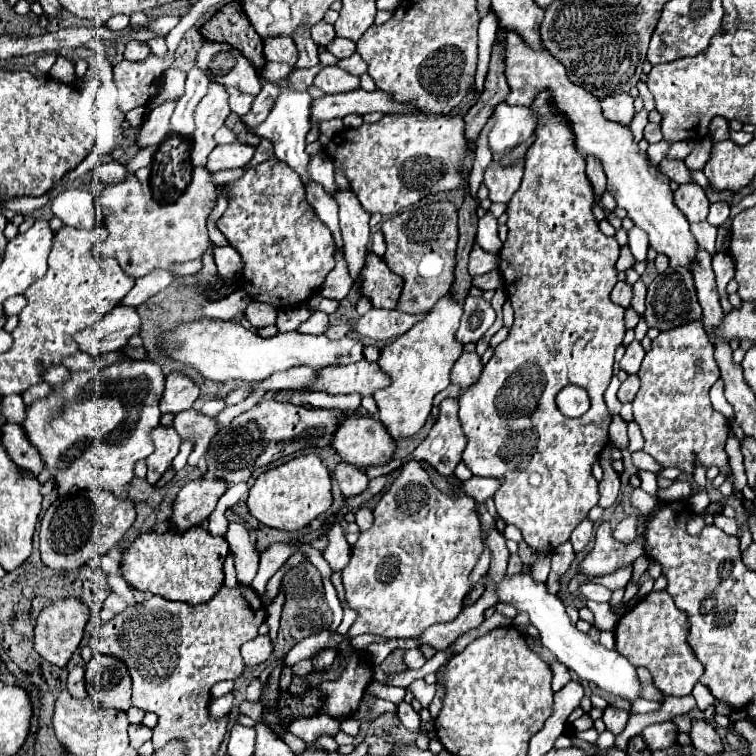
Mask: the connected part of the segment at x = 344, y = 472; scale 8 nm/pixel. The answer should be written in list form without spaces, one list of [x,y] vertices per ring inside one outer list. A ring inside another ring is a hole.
[[[345,461],[337,463],[335,465],[335,471],[333,471],[333,477],[335,481],[339,483],[339,489],[341,493],[349,499],[349,497],[355,497],[355,495],[361,495],[365,489],[367,489],[367,483],[369,483],[369,477],[365,471],[357,469],[355,465],[349,465]]]

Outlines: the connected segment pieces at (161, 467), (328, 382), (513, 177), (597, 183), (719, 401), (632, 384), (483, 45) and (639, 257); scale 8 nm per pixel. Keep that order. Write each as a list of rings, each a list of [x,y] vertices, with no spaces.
[[[157,425],[151,431],[151,441],[155,451],[145,459],[147,461],[147,481],[157,483],[159,477],[165,473],[165,469],[171,465],[175,455],[179,453],[181,437],[175,431],[175,427]]]
[[[359,361],[343,367],[327,367],[323,373],[317,373],[317,391],[327,391],[331,395],[373,395],[379,389],[385,389],[391,383],[391,377],[379,369],[377,363]]]
[[[523,159],[515,161],[509,167],[503,167],[499,161],[493,161],[487,171],[483,183],[489,187],[489,199],[507,203],[511,195],[519,189],[523,177]]]
[[[589,155],[585,161],[587,161],[587,177],[589,177],[591,185],[593,185],[593,191],[595,191],[595,195],[601,195],[601,193],[605,193],[607,179],[605,179],[603,167],[601,167],[601,165],[599,165],[599,161],[597,161],[595,157],[591,157],[591,155]]]
[[[717,381],[717,383],[711,387],[709,397],[711,397],[713,407],[715,407],[719,413],[723,413],[723,415],[729,417],[729,419],[733,417],[733,407],[729,405],[729,401],[727,401],[725,395],[723,395],[723,381]]]
[[[629,375],[629,377],[621,383],[617,397],[619,397],[621,403],[627,403],[627,401],[633,401],[633,399],[635,399],[637,391],[639,391],[639,375]]]
[[[488,11],[480,20],[478,27],[478,63],[475,75],[477,95],[480,95],[484,89],[485,78],[491,59],[491,49],[496,39],[498,28],[497,16],[493,11]]]
[[[633,227],[629,233],[629,249],[635,257],[635,261],[645,261],[645,255],[647,255],[647,249],[649,249],[649,241],[647,241],[647,233],[643,233],[641,229]]]

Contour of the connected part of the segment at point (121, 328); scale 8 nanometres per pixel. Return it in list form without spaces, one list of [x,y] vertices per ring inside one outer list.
[[[117,305],[99,323],[77,333],[75,341],[79,343],[81,351],[101,357],[109,351],[123,349],[133,335],[139,335],[139,331],[141,319],[137,309],[129,305]]]

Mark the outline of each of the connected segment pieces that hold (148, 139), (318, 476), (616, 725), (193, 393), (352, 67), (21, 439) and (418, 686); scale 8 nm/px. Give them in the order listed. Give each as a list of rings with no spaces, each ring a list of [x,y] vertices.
[[[171,99],[171,101],[165,101],[165,103],[161,103],[149,111],[149,115],[143,123],[143,129],[139,133],[139,145],[141,147],[155,145],[169,133],[169,121],[171,121],[171,115],[173,115],[177,103],[179,103],[177,99]]]
[[[301,455],[289,463],[261,473],[249,489],[247,509],[267,527],[281,531],[301,531],[331,507],[331,477],[315,455]]]
[[[609,705],[609,707],[605,709],[605,713],[603,713],[603,723],[605,723],[607,729],[609,729],[611,733],[615,733],[615,735],[619,735],[619,733],[625,729],[627,719],[629,719],[627,711],[625,711],[625,709],[617,709],[617,707],[613,707],[613,705]]]
[[[173,371],[167,375],[167,385],[159,409],[163,413],[179,413],[189,409],[197,397],[199,397],[199,385],[185,373]]]
[[[353,53],[353,55],[347,57],[347,59],[341,59],[341,61],[339,61],[339,67],[345,69],[347,73],[351,73],[351,75],[357,75],[357,77],[361,77],[363,73],[367,73],[367,63],[363,63],[357,53]]]
[[[5,423],[3,425],[3,445],[7,445],[7,451],[11,453],[13,461],[33,473],[38,479],[42,479],[43,484],[52,479],[45,468],[44,462],[35,461],[35,451],[33,443],[29,441],[25,429],[17,423]]]
[[[417,679],[417,681],[413,681],[413,683],[409,685],[409,691],[415,695],[415,699],[417,699],[423,707],[429,707],[431,701],[433,701],[433,697],[435,697],[436,685],[427,684],[423,679]]]

